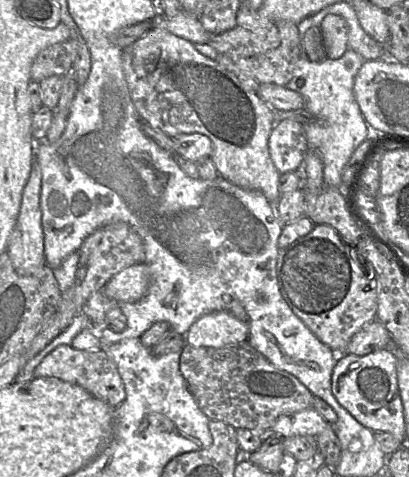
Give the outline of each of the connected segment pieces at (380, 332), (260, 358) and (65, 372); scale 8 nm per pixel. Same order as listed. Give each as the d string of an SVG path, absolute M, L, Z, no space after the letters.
M376 318L363 325L350 339L346 353L364 356L372 352L390 348L393 340L385 326Z
M249 340L221 348L185 344L180 357L180 371L205 415L210 420L230 424L237 430L250 429L259 433L272 433L271 429L280 416L313 408L312 392L295 375L271 363Z
M60 345L43 358L35 368L34 375L35 377L57 377L77 384L113 408L119 406L126 397L117 366L104 349L79 350L72 345Z

